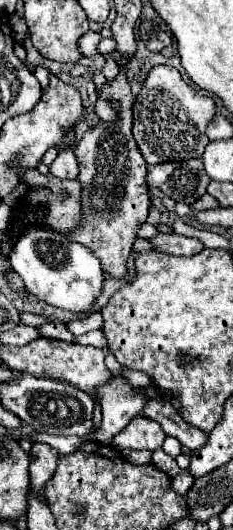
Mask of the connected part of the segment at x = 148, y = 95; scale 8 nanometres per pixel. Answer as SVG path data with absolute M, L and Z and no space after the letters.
M157 65L149 71L143 89L133 103L133 137L149 165L201 157L205 145L209 143L205 127L213 115L213 97L187 85L175 67Z

